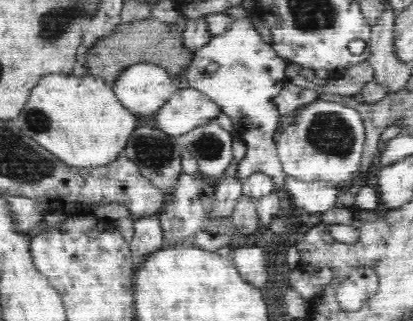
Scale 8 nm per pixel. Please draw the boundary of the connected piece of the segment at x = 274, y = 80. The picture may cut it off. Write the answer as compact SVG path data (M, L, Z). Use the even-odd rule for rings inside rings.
M247 16L233 20L227 31L212 36L200 48L195 52L185 77L189 87L201 90L219 104L221 112L231 118L239 139L245 142L247 151L238 163L236 177L243 182L249 175L262 173L272 179L275 191L285 189L286 173L273 139L280 119L273 99L281 93L283 84L289 81L285 73L286 61L272 49L269 40L257 32Z

